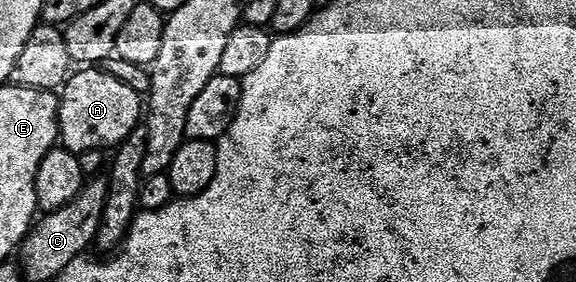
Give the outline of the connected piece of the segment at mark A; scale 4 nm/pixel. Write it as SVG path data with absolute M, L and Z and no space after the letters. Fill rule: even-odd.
M84 67L73 72L62 86L60 98L60 135L63 148L77 155L95 149L119 147L142 121L142 97L122 79L114 79L100 67Z

